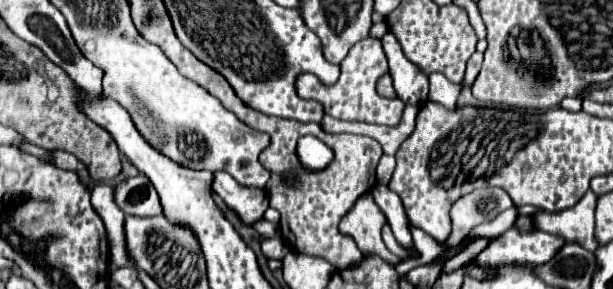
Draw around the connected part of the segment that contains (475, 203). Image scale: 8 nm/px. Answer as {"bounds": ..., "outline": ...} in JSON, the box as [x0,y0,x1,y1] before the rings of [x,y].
{"bounds":[444,187,511,248],"outline":[[[485,187],[477,189],[459,201],[453,203],[451,207],[451,221],[453,221],[453,233],[444,242],[447,248],[457,245],[469,231],[485,221],[493,221],[503,207],[511,207],[509,195],[499,189],[499,187]]]}

